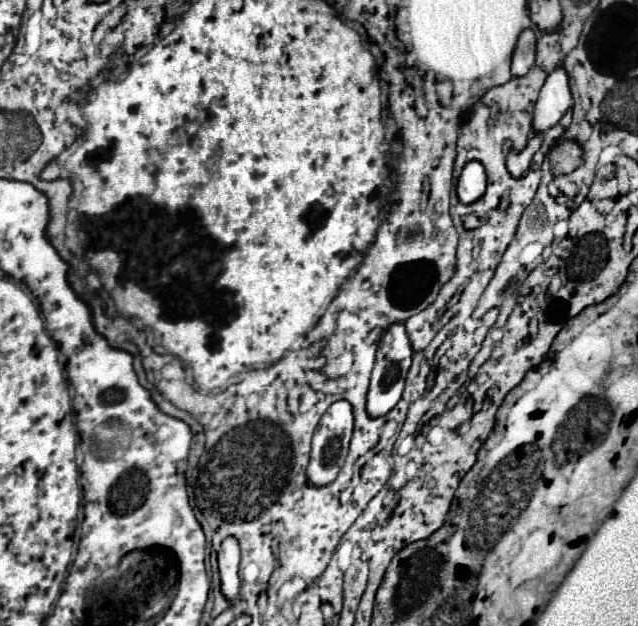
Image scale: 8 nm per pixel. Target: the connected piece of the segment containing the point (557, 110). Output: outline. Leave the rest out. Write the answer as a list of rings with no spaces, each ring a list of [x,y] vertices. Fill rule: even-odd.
[[[558,67],[544,83],[540,97],[534,107],[534,131],[542,133],[558,125],[562,115],[570,109],[572,95],[568,87],[568,75],[562,67]]]

